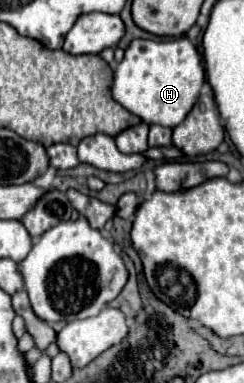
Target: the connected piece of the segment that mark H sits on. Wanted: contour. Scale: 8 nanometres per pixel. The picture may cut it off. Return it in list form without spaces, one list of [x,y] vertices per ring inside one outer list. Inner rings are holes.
[[[185,36],[171,40],[133,40],[115,70],[113,98],[145,124],[175,128],[191,112],[203,82],[205,72],[201,58]]]

